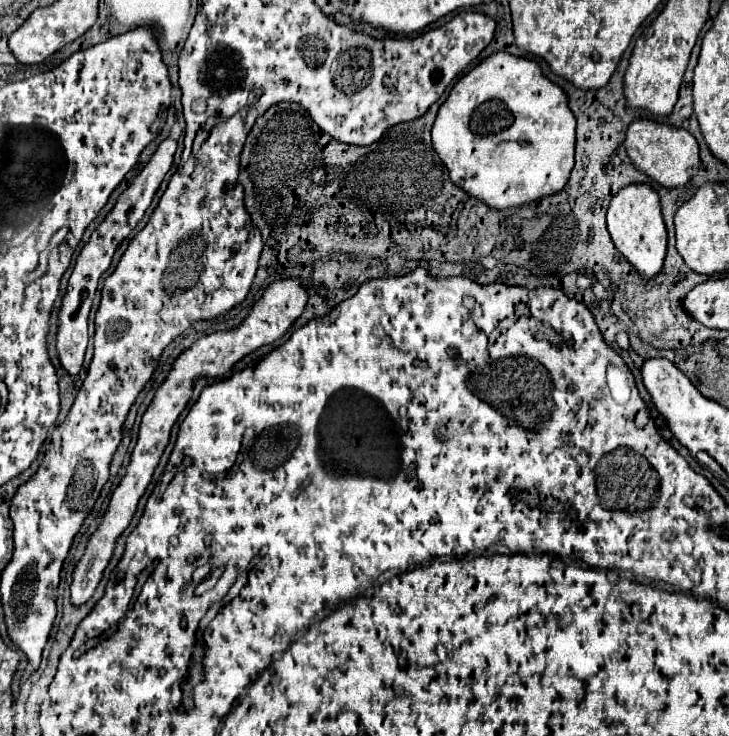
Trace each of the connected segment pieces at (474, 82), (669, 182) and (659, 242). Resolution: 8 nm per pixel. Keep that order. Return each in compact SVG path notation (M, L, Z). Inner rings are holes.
M498 51L462 75L452 87L432 127L432 143L458 187L492 209L506 209L558 193L566 185L574 167L576 121L564 89L544 77L536 61Z
M636 119L626 133L624 139L626 151L634 167L638 167L642 173L652 177L664 187L680 187L686 185L700 169L700 155L698 155L698 143L696 139L682 127L672 127L664 123L656 123L650 119Z
M628 185L618 191L606 213L608 231L616 249L634 265L642 277L660 273L666 255L666 227L660 213L660 197L650 185Z

